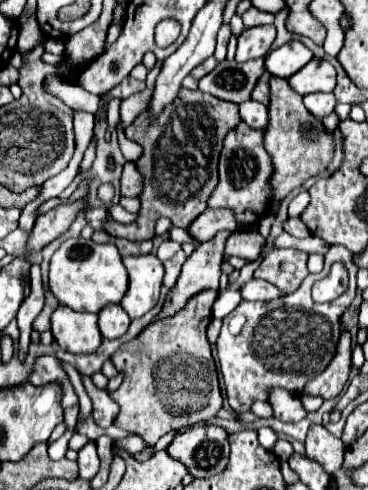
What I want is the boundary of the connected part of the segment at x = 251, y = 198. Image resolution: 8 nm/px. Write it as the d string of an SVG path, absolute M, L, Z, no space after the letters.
M240 122L236 130L230 130L224 148L220 152L220 182L216 190L212 192L208 206L210 208L230 208L236 214L238 228L246 224L254 224L262 216L268 214L268 198L270 198L270 186L268 180L272 176L272 162L270 156L264 150L264 132L254 130L248 124Z

